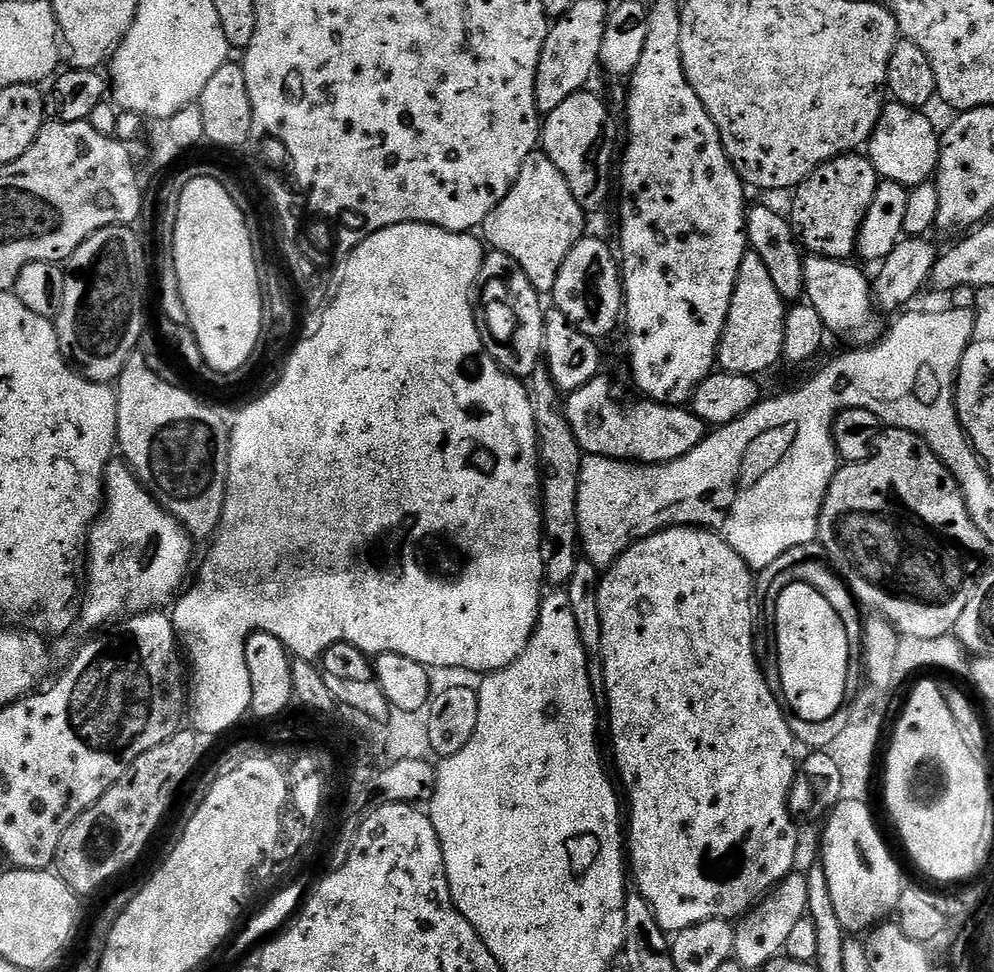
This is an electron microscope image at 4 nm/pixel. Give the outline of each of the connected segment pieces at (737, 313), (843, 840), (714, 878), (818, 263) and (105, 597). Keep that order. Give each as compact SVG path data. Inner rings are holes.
M749 250L742 258L742 266L736 275L730 314L716 351L719 367L726 372L756 378L759 372L774 367L776 363L779 365L784 355L785 311L786 301L778 294L765 263L758 254Z
M842 799L831 810L824 828L822 867L830 886L834 914L838 914L838 922L842 922L848 934L864 934L887 921L897 911L900 894L906 888L900 881L900 868L868 807L862 801Z
M687 527L687 528L663 528L663 530L661 530L661 532L656 532L656 533L654 533L654 535L653 535L653 536L647 536L647 538L646 538L646 539L644 539L644 540L639 540L639 541L638 541L638 542L637 542L637 543L636 543L636 544L631 544L631 545L630 545L630 546L629 546L629 547L628 547L628 548L627 548L627 549L626 549L626 550L625 550L625 552L624 552L624 553L622 553L622 555L620 555L620 556L619 556L619 557L618 557L618 559L616 559L616 561L615 561L615 562L613 562L613 564L609 564L609 565L607 565L607 568L606 568L606 571L605 571L605 572L608 572L608 573L606 573L606 574L605 574L605 576L604 576L604 577L602 577L602 578L601 578L601 580L600 580L600 589L598 589L598 590L597 590L597 592L596 592L596 608L597 608L597 610L598 610L598 611L600 611L600 656L601 656L601 658L602 658L602 659L604 659L604 696L605 696L605 698L606 698L606 699L608 699L608 720L607 720L607 716L606 716L606 724L609 724L609 726L610 726L610 727L612 727L612 752L613 752L613 754L614 754L614 755L616 755L616 768L617 768L617 770L618 770L618 771L620 771L620 780L621 780L621 782L622 782L622 783L624 783L624 792L625 792L625 794L626 794L626 795L628 795L628 804L627 804L627 800L626 800L626 848L627 848L627 851L628 851L628 852L629 852L629 853L630 853L630 876L631 876L631 879L632 879L632 876L633 876L633 878L634 878L634 879L636 879L636 884L634 884L634 888L635 888L635 891L637 891L637 892L640 892L640 893L641 893L641 894L642 894L642 898L646 898L646 902L650 902L650 910L654 910L654 918L658 918L658 926L662 926L662 930L663 930L663 931L664 931L664 932L666 932L666 933L669 933L669 934L675 934L675 933L677 933L677 932L681 932L681 931L682 931L682 930L686 930L686 929L687 929L687 928L689 928L689 926L690 926L690 925L692 925L692 924L697 924L697 923L698 923L698 922L706 922L706 921L707 921L707 920L726 920L726 921L729 921L729 922L732 922L732 921L735 921L735 920L736 920L736 919L737 919L737 918L739 918L739 917L741 917L741 916L743 916L743 915L744 915L744 913L745 913L745 912L747 912L747 911L749 911L749 909L751 909L751 908L752 908L752 907L753 907L753 905L755 905L755 904L756 904L756 903L757 903L757 902L759 902L759 901L761 901L761 900L763 900L763 899L764 899L764 897L765 897L765 896L767 896L767 895L768 895L768 893L769 893L769 892L771 892L771 891L772 891L772 889L773 889L773 888L775 888L775 887L776 887L776 885L777 885L777 884L779 884L779 883L780 883L780 881L781 881L781 880L784 880L784 879L786 879L786 878L787 878L787 877L788 877L788 875L789 875L789 874L790 874L790 873L791 873L791 872L792 872L792 871L793 871L793 869L795 869L795 868L792 868L792 867L794 867L794 866L795 866L795 864L796 864L796 847L798 847L798 846L799 846L799 844L800 844L800 840L799 840L799 838L798 838L798 837L796 837L796 824L795 824L795 822L797 822L797 821L796 821L796 820L795 820L795 819L794 819L794 815L793 815L793 814L792 814L792 812L791 812L791 810L790 810L790 808L789 808L789 796L790 796L790 794L791 794L791 790L792 790L792 784L793 784L793 783L794 783L794 782L795 782L795 780L796 780L796 778L797 778L797 777L798 777L798 758L797 758L797 762L796 762L796 740L795 740L795 738L794 738L794 737L792 737L792 728L791 728L791 726L790 726L790 725L788 725L788 720L787 720L787 718L786 718L786 717L784 717L784 712L785 712L785 709L784 709L784 708L783 708L783 707L782 707L782 704L781 704L781 701L780 701L780 700L779 700L779 699L778 699L778 696L777 696L777 693L776 693L776 692L775 692L775 691L774 691L774 688L773 688L773 692L774 692L774 693L772 693L772 688L771 688L771 686L770 686L770 685L768 685L768 680L767 680L767 678L766 678L766 677L764 677L764 672L763 672L763 670L762 670L762 669L760 669L760 664L759 664L759 662L758 662L758 661L756 661L756 640L755 640L755 638L754 638L754 637L752 637L752 604L751 604L751 600L752 600L752 596L753 596L753 597L754 597L754 572L753 572L753 569L751 569L751 568L749 568L749 566L748 566L748 563L746 563L746 562L745 562L745 560L744 560L744 559L742 559L742 558L741 558L741 556L739 556L739 554L737 554L737 552L736 552L736 551L735 551L735 550L734 550L734 549L732 549L732 547L731 547L731 546L729 546L729 545L728 545L728 543L726 543L726 542L725 542L725 540L723 540L723 538L721 538L721 537L720 537L720 536L717 536L717 535L716 535L716 533L715 533L715 532L710 532L710 531L707 531L707 530L705 530L705 529L702 529L702 528L690 528L690 527Z
M805 255L804 259L804 290L803 295L806 297L807 303L814 306L814 310L818 310L818 318L822 318L825 329L829 333L832 332L836 336L841 336L844 340L849 340L852 346L867 346L876 343L886 331L886 324L880 321L881 313L878 311L877 305L874 303L872 295L872 286L870 276L867 276L859 263L852 264L848 260L835 260L834 258L826 258L825 256Z
M113 459L111 463L109 463L108 467L104 469L104 491L106 495L102 505L100 518L95 524L92 525L92 532L88 535L88 546L86 549L86 568L88 564L88 589L86 589L85 592L83 589L82 603L78 608L79 623L81 620L81 622L88 628L96 628L99 624L108 624L111 620L117 619L116 621L119 621L121 618L127 617L129 614L139 614L141 612L160 610L165 606L171 605L174 597L185 587L186 581L189 579L188 563L192 560L192 547L194 547L194 541L192 537L188 535L187 530L181 526L181 524L179 524L179 522L177 522L172 515L170 515L170 513L168 513L167 510L162 507L158 501L156 501L156 499L148 493L148 491L146 491L143 486L140 485L136 475L134 475L132 469L124 463L123 459Z

